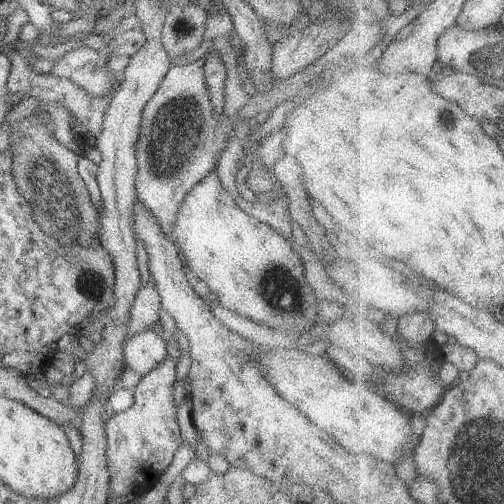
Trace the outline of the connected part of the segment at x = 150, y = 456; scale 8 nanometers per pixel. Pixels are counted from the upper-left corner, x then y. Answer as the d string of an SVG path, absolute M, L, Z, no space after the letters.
M165 355L165 360L157 368L152 368L138 380L132 391L132 405L124 411L106 416L104 431L108 496L130 496L133 499L147 491L171 464L174 453L181 445L173 401L175 365L175 360Z

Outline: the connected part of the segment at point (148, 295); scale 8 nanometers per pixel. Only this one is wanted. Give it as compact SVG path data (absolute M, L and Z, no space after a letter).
M149 280L139 286L133 306L129 310L125 340L129 340L133 334L143 332L151 328L159 320L160 298L153 282Z

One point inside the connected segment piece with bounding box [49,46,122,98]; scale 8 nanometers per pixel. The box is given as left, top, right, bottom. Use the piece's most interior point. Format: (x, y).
(83, 66)

